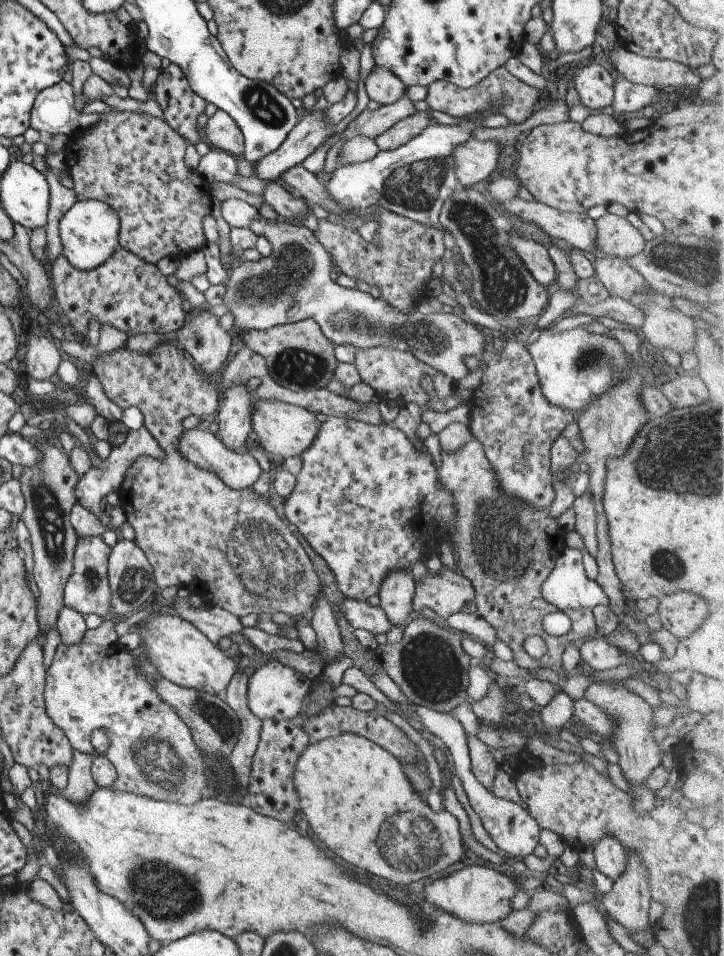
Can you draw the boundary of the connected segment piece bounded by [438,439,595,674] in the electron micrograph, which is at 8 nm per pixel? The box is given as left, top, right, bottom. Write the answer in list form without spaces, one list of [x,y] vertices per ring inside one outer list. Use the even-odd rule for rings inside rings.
[[[471,439],[455,452],[440,454],[438,478],[451,494],[455,510],[448,540],[457,555],[461,574],[474,588],[477,615],[495,630],[496,638],[511,648],[513,664],[531,672],[549,668],[566,674],[562,664],[565,647],[590,638],[595,626],[591,608],[567,608],[565,613],[571,621],[571,630],[561,636],[549,636],[541,624],[545,614],[556,609],[541,598],[541,585],[565,546],[565,532],[557,526],[557,518],[549,518],[548,508],[535,510],[503,494],[478,440]],[[531,635],[540,636],[547,646],[546,654],[540,659],[531,658],[521,648],[523,640]]]

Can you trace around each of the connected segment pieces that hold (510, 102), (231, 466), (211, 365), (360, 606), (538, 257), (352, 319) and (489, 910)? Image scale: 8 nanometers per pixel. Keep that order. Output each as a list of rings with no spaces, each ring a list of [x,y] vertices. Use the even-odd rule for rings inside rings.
[[[500,66],[475,86],[466,89],[459,88],[459,86],[445,80],[432,82],[426,88],[424,101],[431,111],[439,110],[439,112],[445,112],[445,114],[457,116],[457,118],[470,116],[479,110],[487,110],[487,106],[491,106],[495,102],[497,114],[503,114],[509,120],[509,124],[519,124],[532,114],[539,94],[540,90],[523,83],[511,75],[504,66]]]
[[[199,428],[183,430],[177,440],[177,450],[187,462],[191,462],[193,466],[197,466],[201,470],[213,472],[225,486],[229,486],[231,489],[241,490],[251,487],[261,472],[255,458],[250,453],[246,453],[244,449],[241,451],[227,450],[216,435],[199,430]]]
[[[198,310],[175,331],[174,343],[193,358],[205,377],[220,368],[231,350],[229,332],[219,326],[217,319],[209,311]]]
[[[344,599],[339,604],[345,620],[355,628],[363,628],[373,635],[386,634],[391,628],[385,612],[379,607],[370,606],[366,601]]]
[[[515,232],[509,236],[509,246],[515,252],[515,256],[519,256],[519,260],[523,262],[523,266],[537,284],[546,287],[550,282],[555,282],[554,264],[545,247],[534,241],[521,238]]]
[[[257,216],[251,220],[248,226],[256,236],[263,236],[271,244],[271,253],[261,256],[254,261],[240,260],[237,266],[228,269],[227,300],[223,294],[223,300],[227,308],[239,308],[239,304],[257,304],[265,298],[275,298],[279,294],[287,292],[305,292],[305,316],[309,316],[319,325],[323,336],[333,345],[350,344],[359,350],[381,347],[386,349],[403,350],[410,352],[418,361],[431,365],[434,369],[442,372],[455,384],[458,380],[469,374],[463,359],[473,356],[476,359],[483,358],[489,352],[488,334],[475,324],[462,320],[457,314],[444,313],[442,311],[422,315],[415,309],[412,312],[399,312],[391,308],[382,298],[373,298],[369,293],[364,293],[356,288],[345,288],[332,281],[329,277],[331,272],[331,256],[329,252],[315,240],[313,232],[305,227],[293,226],[289,223],[269,222],[269,219]]]
[[[472,865],[456,869],[454,873],[433,880],[431,884],[427,882],[419,896],[443,912],[451,916],[455,914],[457,920],[463,920],[469,924],[473,922],[483,924],[498,923],[509,912],[513,912],[511,898],[518,890],[521,890],[521,887],[511,876],[508,877],[485,866]]]

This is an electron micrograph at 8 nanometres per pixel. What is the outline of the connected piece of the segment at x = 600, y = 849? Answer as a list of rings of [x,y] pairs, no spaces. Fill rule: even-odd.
[[[603,836],[597,843],[592,844],[592,847],[595,868],[615,880],[625,870],[627,850],[613,836]]]

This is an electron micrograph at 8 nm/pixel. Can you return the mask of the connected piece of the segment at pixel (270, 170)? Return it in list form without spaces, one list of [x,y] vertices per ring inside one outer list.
[[[324,110],[298,118],[279,148],[263,156],[259,162],[252,162],[253,176],[270,181],[283,174],[285,170],[301,163],[333,133],[334,126],[325,124],[323,118],[325,118]]]

